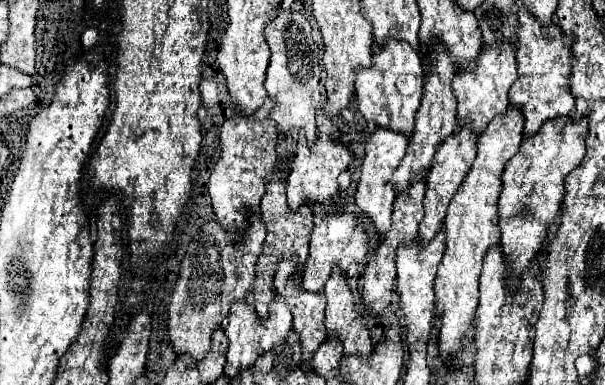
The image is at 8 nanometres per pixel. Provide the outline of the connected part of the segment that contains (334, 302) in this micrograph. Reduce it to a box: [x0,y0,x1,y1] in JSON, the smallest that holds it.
[324,268,372,354]

